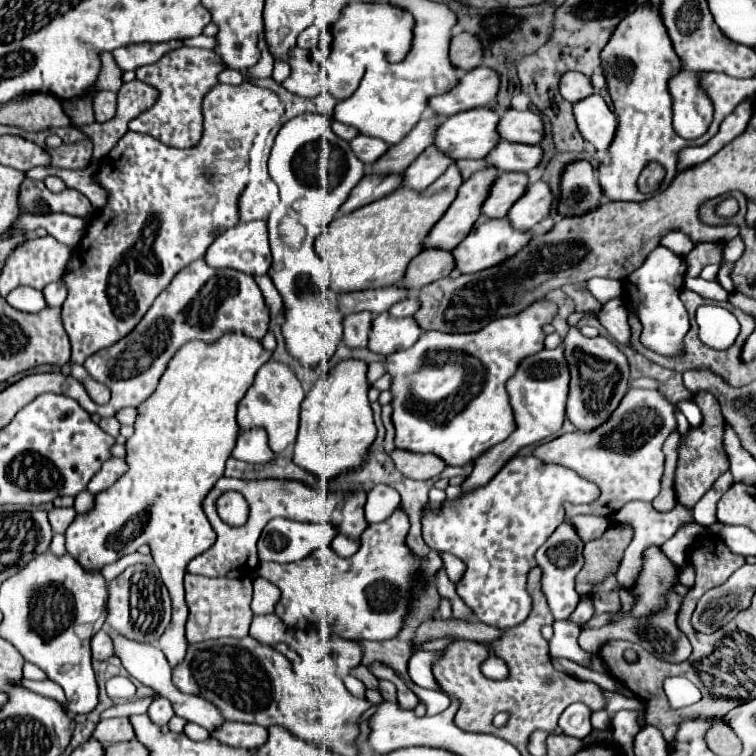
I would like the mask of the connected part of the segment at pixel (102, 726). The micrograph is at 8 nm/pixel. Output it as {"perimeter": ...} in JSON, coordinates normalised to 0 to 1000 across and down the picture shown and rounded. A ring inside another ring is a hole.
{"perimeter":[[[144,950],[144,952],[134,952],[128,958],[123,976],[139,987],[139,984],[176,979],[179,968],[176,968],[176,960],[171,958],[168,950]]]}

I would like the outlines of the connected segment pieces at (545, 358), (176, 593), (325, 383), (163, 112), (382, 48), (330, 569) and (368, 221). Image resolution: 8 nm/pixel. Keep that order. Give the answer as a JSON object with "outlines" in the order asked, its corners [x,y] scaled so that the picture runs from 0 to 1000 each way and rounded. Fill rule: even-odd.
{"outlines":[[[[718,460],[716,466],[697,471],[689,476],[684,492],[671,503],[671,521],[676,526],[676,540],[681,548],[684,569],[663,587],[655,587],[644,598],[639,598],[628,608],[626,624],[618,630],[618,635],[610,640],[610,656],[618,651],[626,651],[636,643],[642,643],[663,619],[665,614],[679,606],[692,590],[710,587],[713,582],[729,579],[747,556],[747,529],[753,519],[753,487],[745,474],[745,460]]],[[[298,439],[284,452],[269,452],[269,450],[250,450],[242,455],[224,476],[216,497],[210,500],[208,516],[189,529],[181,537],[181,556],[179,556],[179,571],[165,585],[165,611],[171,622],[157,630],[157,635],[126,653],[123,672],[112,680],[102,680],[99,688],[91,693],[86,712],[89,712],[89,730],[97,733],[107,749],[112,751],[136,751],[139,746],[147,746],[157,741],[163,733],[179,730],[184,720],[194,720],[200,725],[200,733],[205,738],[205,746],[213,757],[216,772],[224,778],[226,794],[229,794],[229,817],[224,833],[213,841],[213,860],[218,862],[226,884],[237,881],[245,870],[245,820],[247,820],[247,802],[242,791],[242,762],[245,751],[253,738],[271,730],[284,717],[284,704],[266,672],[269,659],[282,646],[282,640],[295,630],[298,611],[306,603],[313,577],[316,577],[316,561],[311,553],[316,529],[327,521],[327,516],[335,508],[335,500],[340,489],[358,476],[358,463],[348,460],[345,450],[332,447],[319,439]],[[194,677],[194,690],[184,709],[171,714],[165,722],[160,720],[160,701],[171,688],[181,688],[187,680]]],[[[454,476],[438,492],[425,497],[398,534],[398,561],[390,585],[388,608],[393,616],[419,627],[427,640],[446,627],[472,619],[483,611],[483,598],[496,582],[499,566],[485,529],[485,481],[480,476]]],[[[231,63],[221,69],[213,79],[205,85],[194,85],[179,93],[181,106],[202,114],[210,119],[210,130],[202,143],[192,146],[181,156],[172,160],[171,172],[177,175],[192,175],[205,183],[210,183],[216,190],[226,190],[234,196],[253,196],[263,188],[266,172],[269,172],[269,151],[266,151],[266,132],[276,122],[279,114],[287,111],[287,98],[298,87],[287,74],[282,74],[279,66],[266,63]]],[[[464,3],[462,11],[456,11],[454,16],[454,26],[448,26],[446,32],[440,32],[438,45],[440,45],[440,56],[438,56],[438,69],[433,74],[433,85],[427,87],[430,93],[430,122],[435,122],[446,135],[462,130],[483,95],[483,79],[485,79],[485,66],[497,66],[508,70],[511,78],[517,83],[530,82],[536,79],[536,74],[541,71],[544,61],[546,61],[546,21],[520,5],[507,5],[507,3],[496,3],[496,5],[485,5],[485,3]],[[454,63],[456,63],[456,83],[454,99]]],[[[522,675],[512,688],[488,693],[478,709],[478,725],[462,738],[443,735],[435,722],[425,722],[393,746],[345,743],[340,759],[372,780],[364,812],[382,831],[398,831],[406,823],[433,823],[435,833],[456,847],[512,847],[525,841],[541,799],[541,778],[552,757],[573,765],[586,749],[581,730],[565,738],[549,738],[536,725],[541,685]]],[[[597,217],[562,254],[528,249],[483,275],[448,286],[433,296],[417,320],[417,331],[438,357],[440,386],[467,386],[525,376],[533,368],[541,344],[557,333],[557,320],[567,310],[570,299],[586,286],[604,259],[610,241],[612,235],[604,217]]]]}

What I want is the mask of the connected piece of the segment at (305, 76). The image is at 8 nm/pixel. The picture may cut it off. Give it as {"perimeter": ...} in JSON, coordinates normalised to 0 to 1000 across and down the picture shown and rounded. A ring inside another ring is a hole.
{"perimeter":[[[388,63],[380,83],[385,89],[385,101],[372,111],[377,119],[398,130],[417,130],[427,122],[427,95],[406,66]]]}

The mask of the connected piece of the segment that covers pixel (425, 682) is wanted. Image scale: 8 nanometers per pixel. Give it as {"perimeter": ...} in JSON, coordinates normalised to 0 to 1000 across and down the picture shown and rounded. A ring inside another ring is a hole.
{"perimeter":[[[565,862],[565,865],[546,865],[541,873],[541,897],[560,910],[570,910],[570,913],[581,913],[581,905],[575,902],[575,894],[570,889],[570,878],[573,873],[581,870],[581,862]]]}

